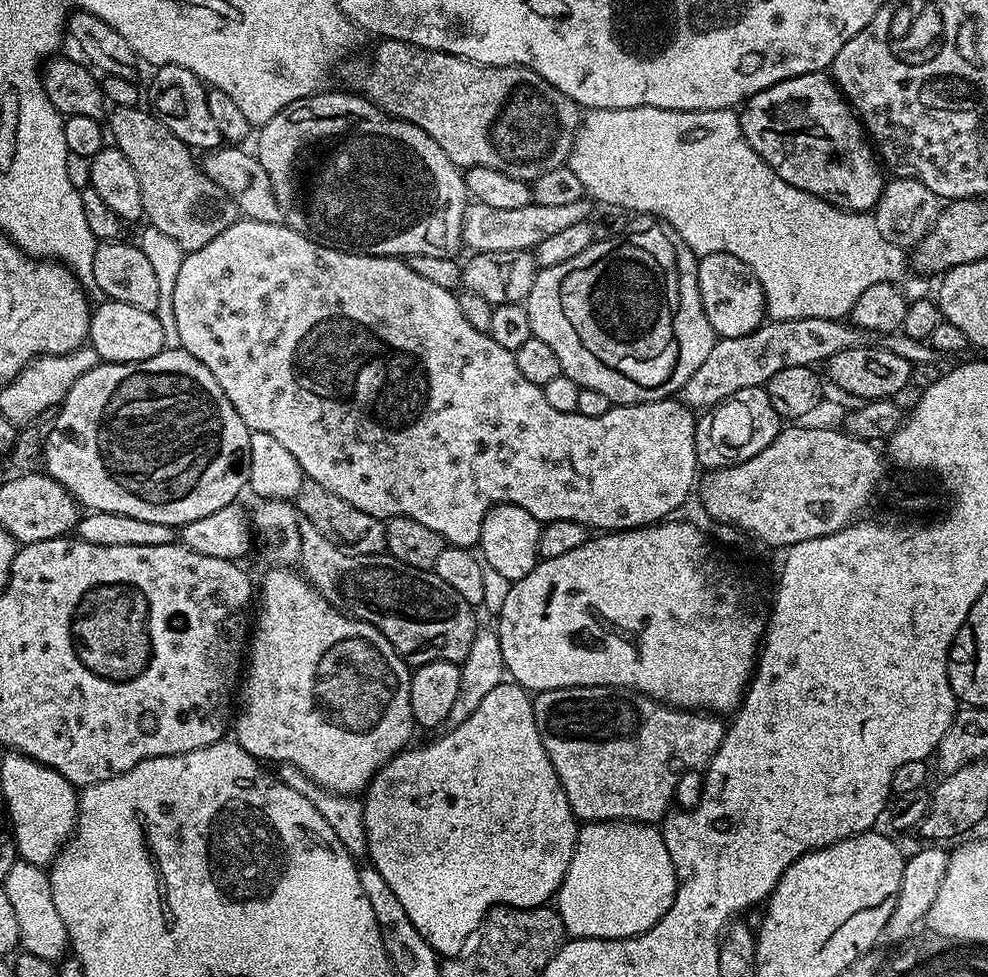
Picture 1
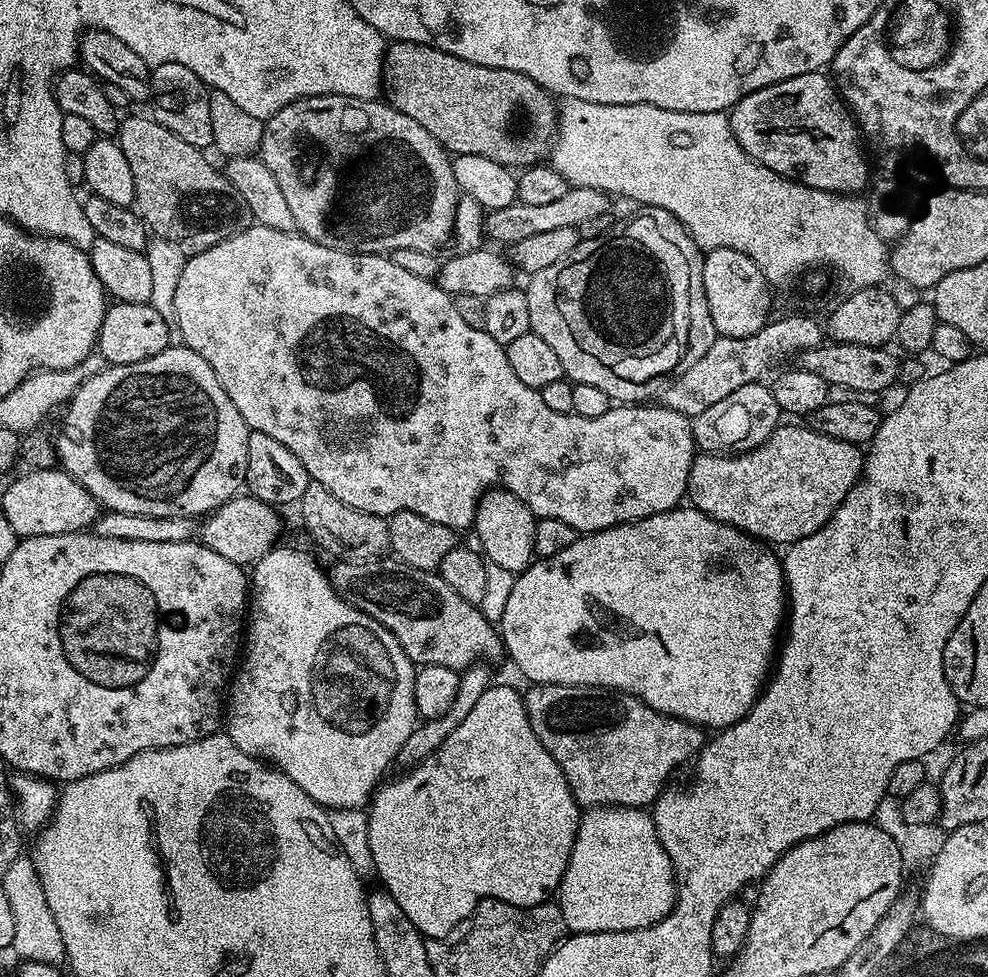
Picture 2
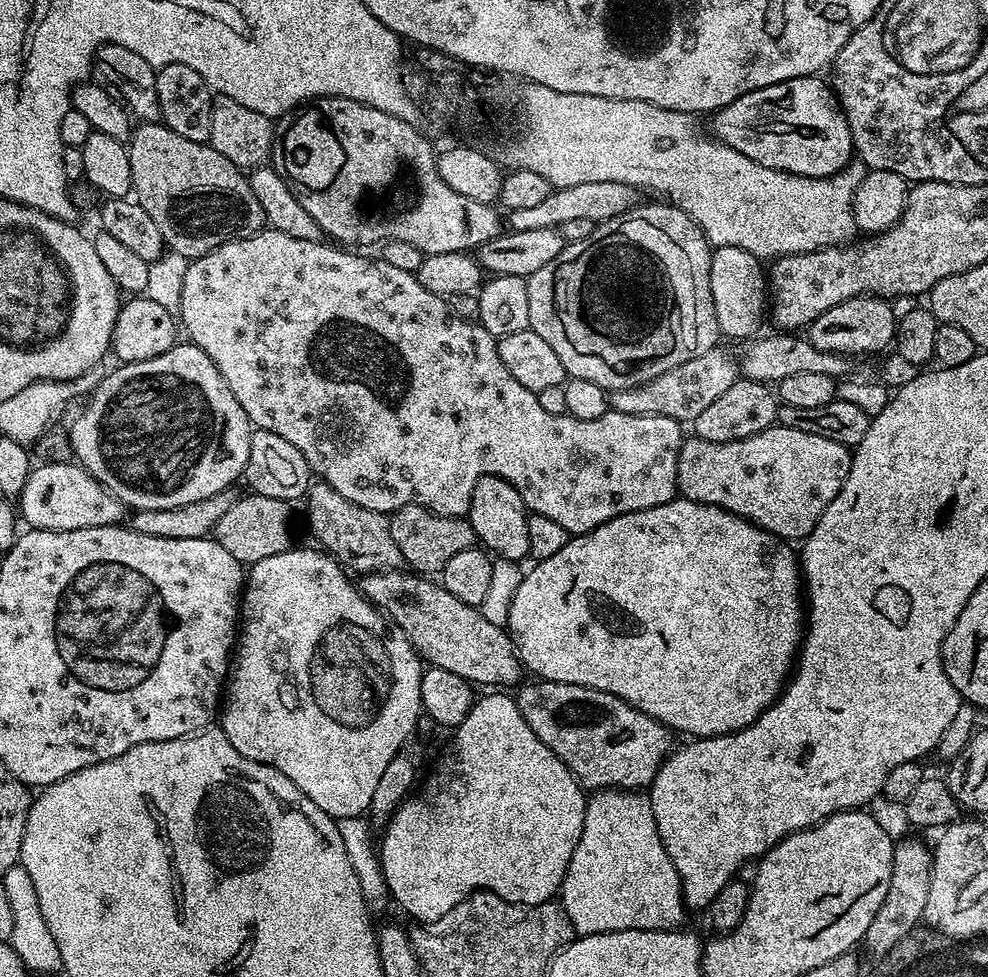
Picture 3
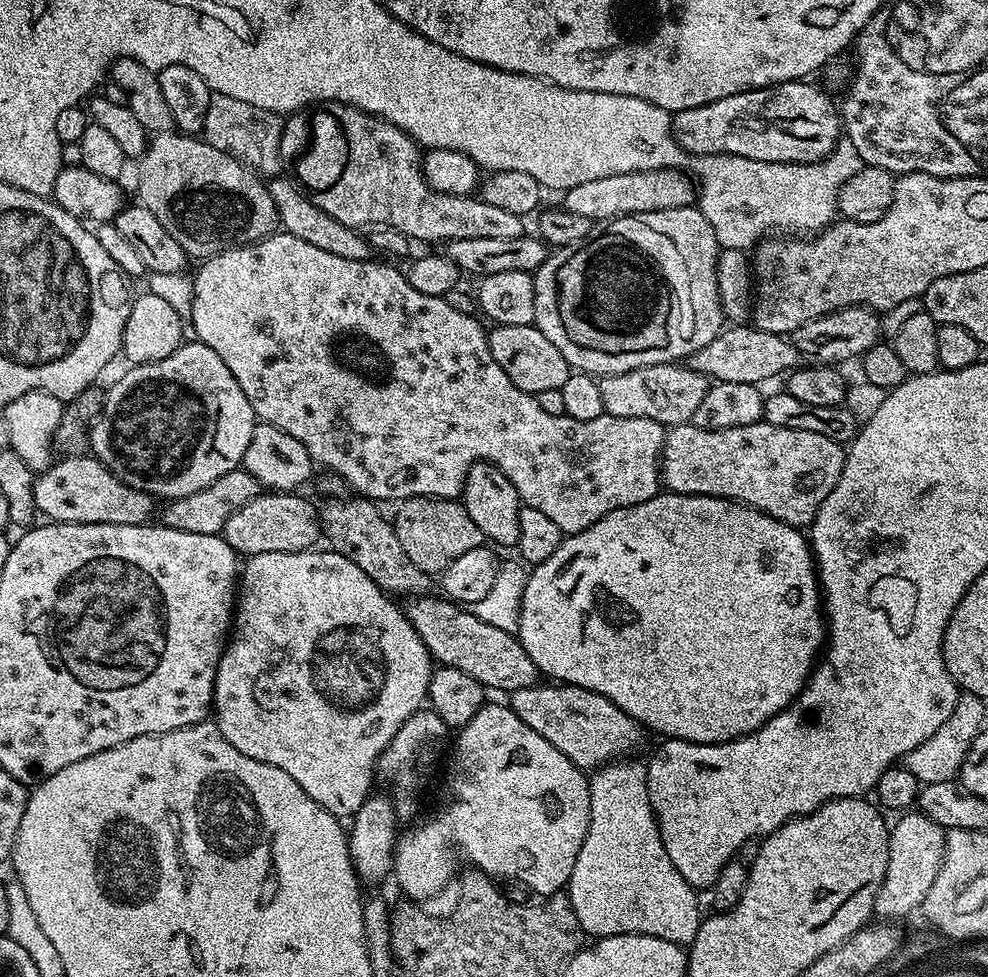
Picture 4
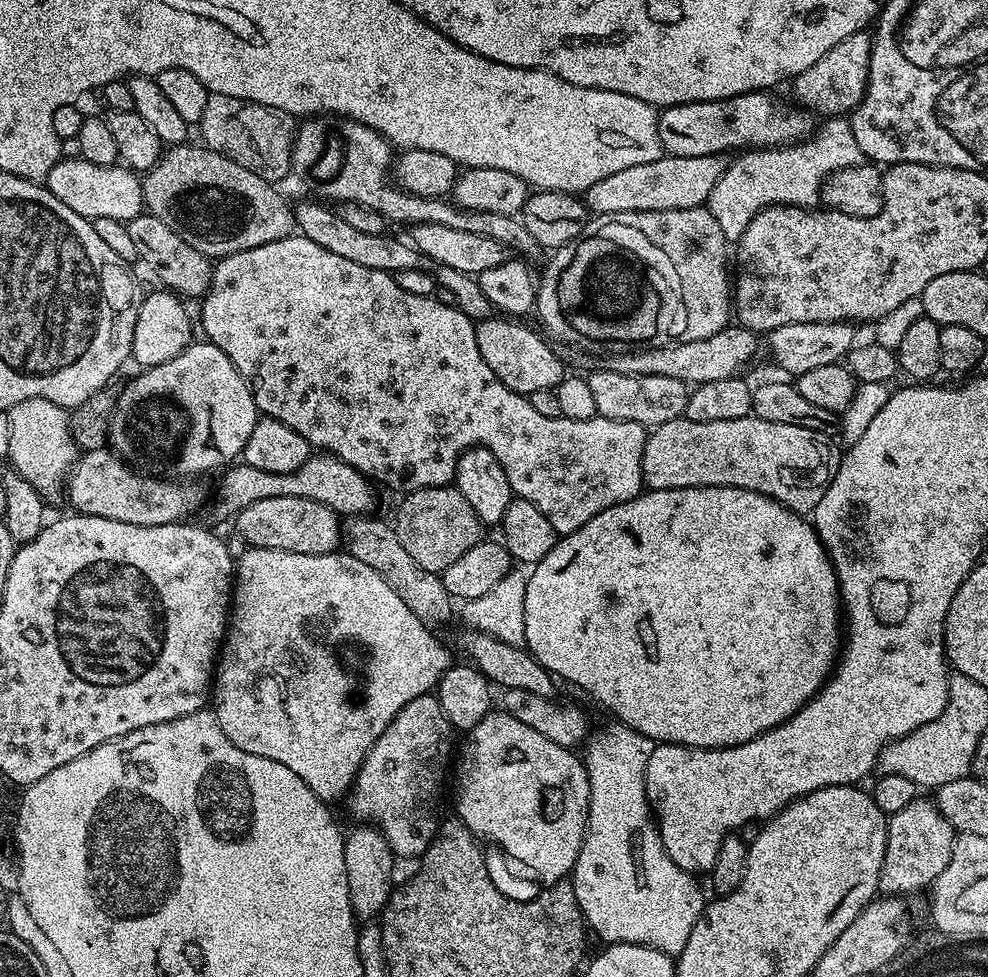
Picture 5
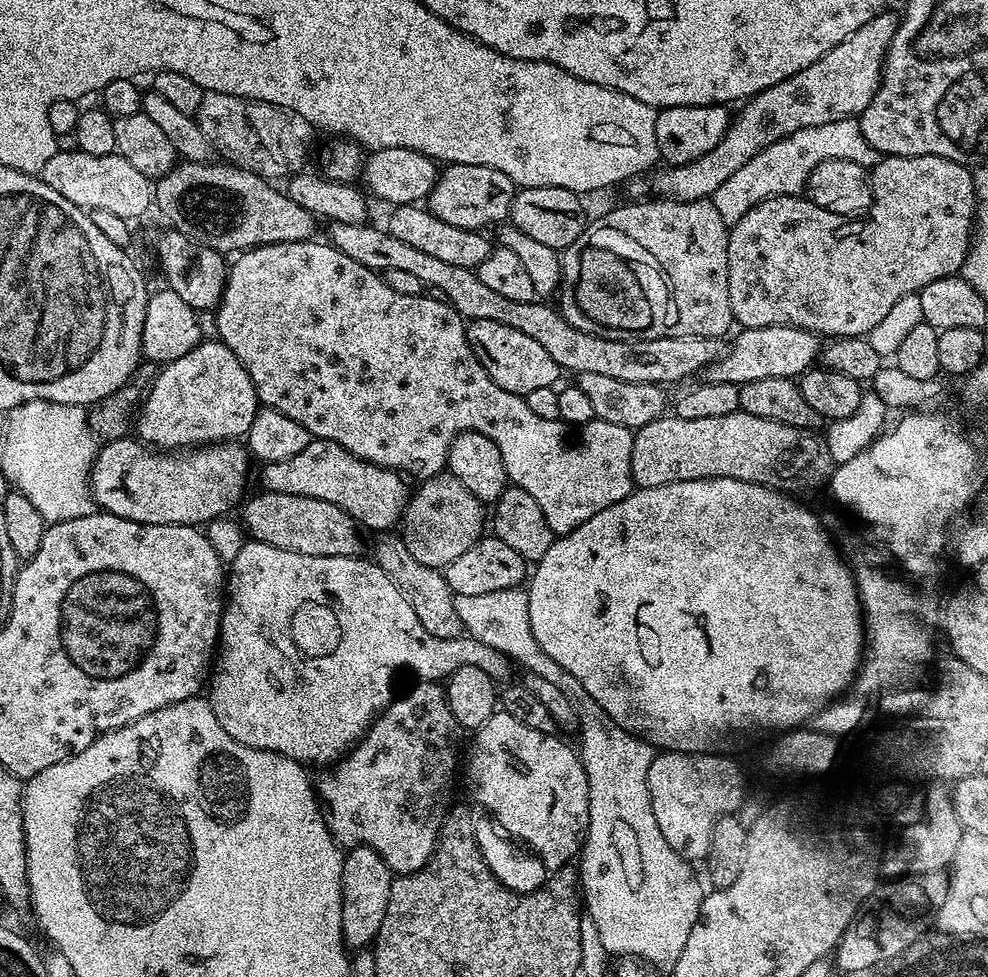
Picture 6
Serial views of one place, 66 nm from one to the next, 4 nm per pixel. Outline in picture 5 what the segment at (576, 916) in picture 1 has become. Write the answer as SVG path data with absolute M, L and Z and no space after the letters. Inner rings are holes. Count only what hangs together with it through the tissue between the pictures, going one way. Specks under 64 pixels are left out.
M611 722L605 726L601 732L593 731L590 739L587 741L586 749L588 753L583 753L584 768L588 771L588 781L590 782L590 806L588 807L588 832L584 836L584 845L578 854L576 864L572 867L570 873L570 883L574 894L578 898L578 906L584 915L585 925L589 929L596 931L596 936L605 945L610 944L641 944L642 946L650 946L662 950L667 956L677 957L682 950L682 946L686 946L686 938L690 938L690 930L694 930L694 922L698 922L698 918L706 907L706 899L700 893L700 888L696 885L697 877L691 872L682 870L674 862L674 858L670 858L670 854L666 854L666 846L662 846L662 838L660 837L659 827L654 819L654 813L651 804L648 802L646 794L646 782L644 781L644 771L646 770L646 762L650 762L651 750L648 748L652 739L646 734L642 734L638 730L628 728L625 724L619 722Z

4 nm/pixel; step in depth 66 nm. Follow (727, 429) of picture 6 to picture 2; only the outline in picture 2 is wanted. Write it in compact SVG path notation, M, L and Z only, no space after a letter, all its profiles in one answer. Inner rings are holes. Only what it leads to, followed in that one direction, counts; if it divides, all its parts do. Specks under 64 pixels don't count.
M796 422L788 423L792 424L785 423L776 427L770 438L762 442L762 446L749 452L697 455L690 466L686 493L691 507L718 522L747 532L769 546L787 546L814 534L814 530L818 530L832 517L834 510L860 479L860 473L864 470L865 453L850 442L830 438L807 426L799 428L796 425L799 423Z

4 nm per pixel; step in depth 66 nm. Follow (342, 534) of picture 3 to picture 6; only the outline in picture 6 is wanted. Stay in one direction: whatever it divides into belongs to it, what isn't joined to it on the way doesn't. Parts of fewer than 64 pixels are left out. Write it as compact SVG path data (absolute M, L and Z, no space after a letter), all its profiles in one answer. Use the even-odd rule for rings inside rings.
M380 534L375 537L376 545L370 553L375 564L392 579L394 586L414 606L414 614L418 614L418 622L434 634L434 638L454 638L461 635L462 629L458 622L458 614L454 610L454 593L446 582L443 571L430 566L422 566L422 562L416 561L414 554L406 550L403 539L396 534Z

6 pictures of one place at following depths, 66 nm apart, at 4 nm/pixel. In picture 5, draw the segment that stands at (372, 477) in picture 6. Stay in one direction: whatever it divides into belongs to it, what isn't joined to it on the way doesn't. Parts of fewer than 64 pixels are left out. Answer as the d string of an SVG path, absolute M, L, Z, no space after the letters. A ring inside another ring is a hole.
M312 454L298 470L290 474L270 474L270 470L258 470L254 466L243 462L236 462L223 473L220 480L220 489L216 497L211 497L206 513L213 520L213 525L220 524L223 520L231 521L246 506L258 502L262 498L310 498L314 502L322 502L330 510L334 510L341 517L366 516L377 511L376 491L377 485L363 476L354 466L342 462L336 456L327 454Z

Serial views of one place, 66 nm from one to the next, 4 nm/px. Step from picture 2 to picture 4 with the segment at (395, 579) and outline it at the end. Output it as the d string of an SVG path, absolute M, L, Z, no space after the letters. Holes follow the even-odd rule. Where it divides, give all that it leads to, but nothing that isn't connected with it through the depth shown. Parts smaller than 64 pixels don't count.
M426 594L409 599L406 615L422 638L429 655L439 665L462 670L485 689L502 690L504 694L539 683L540 673L536 665L513 633L487 625L473 611L453 601L431 596Z

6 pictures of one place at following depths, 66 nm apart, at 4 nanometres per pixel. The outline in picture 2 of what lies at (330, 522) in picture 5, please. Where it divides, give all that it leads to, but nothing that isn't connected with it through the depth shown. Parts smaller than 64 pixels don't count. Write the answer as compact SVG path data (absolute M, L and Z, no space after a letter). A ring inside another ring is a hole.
M237 494L203 517L198 528L199 543L206 545L214 554L230 558L241 566L255 565L265 554L277 547L280 536L280 516L273 505L262 502L251 494Z

